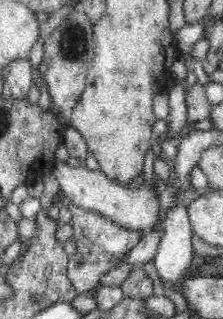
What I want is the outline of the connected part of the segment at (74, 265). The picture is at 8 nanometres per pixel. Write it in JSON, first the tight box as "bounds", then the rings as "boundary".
{"bounds":[58,193,144,294],"boundary":[[[63,193],[60,200],[58,206],[68,207],[71,211],[70,224],[74,230],[73,239],[77,244],[75,253],[68,258],[67,275],[72,281],[77,294],[92,289],[96,290],[96,288],[102,286],[102,276],[118,264],[124,263],[125,256],[132,250],[132,247],[137,245],[137,242],[140,242],[140,239],[144,238],[144,234],[135,232],[133,229],[123,229],[101,214],[74,206]]]}

